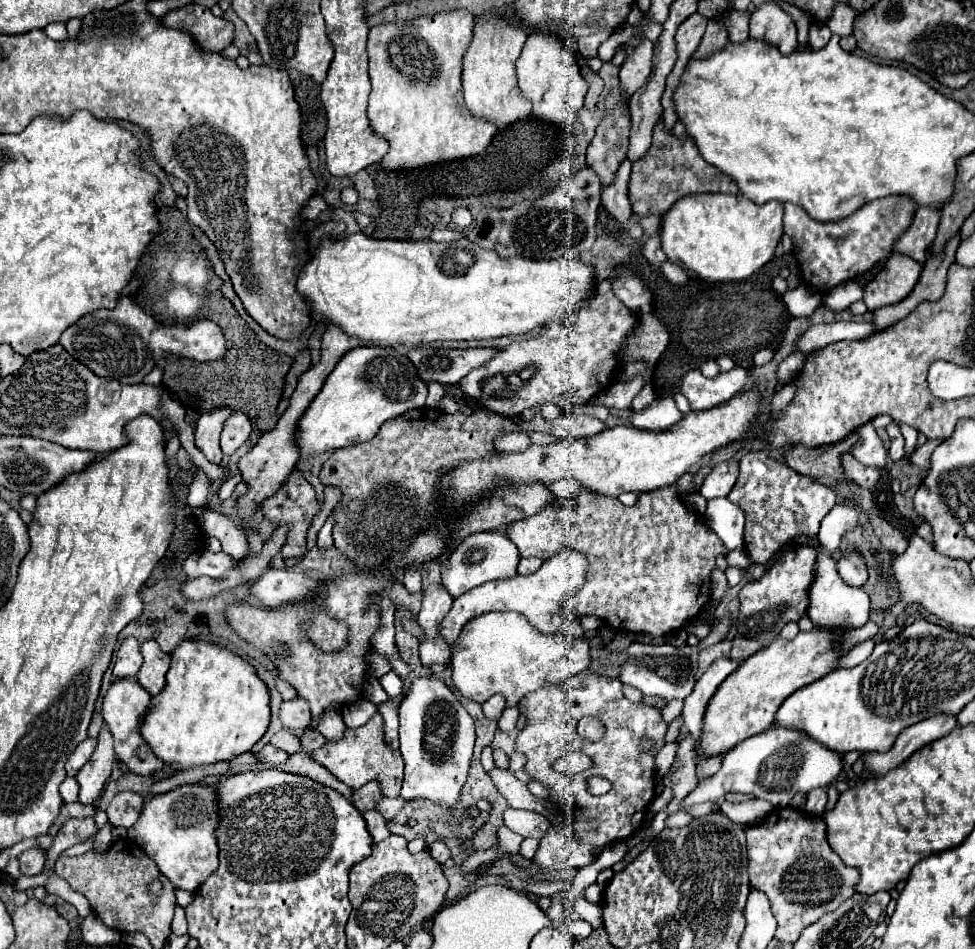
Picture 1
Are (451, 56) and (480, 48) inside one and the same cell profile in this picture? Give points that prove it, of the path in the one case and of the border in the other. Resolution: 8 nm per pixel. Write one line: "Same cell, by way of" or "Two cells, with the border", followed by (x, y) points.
Two cells, with the border (475, 19), (472, 43), (463, 59), (462, 84), (464, 102), (475, 119), (493, 124), (496, 127)

